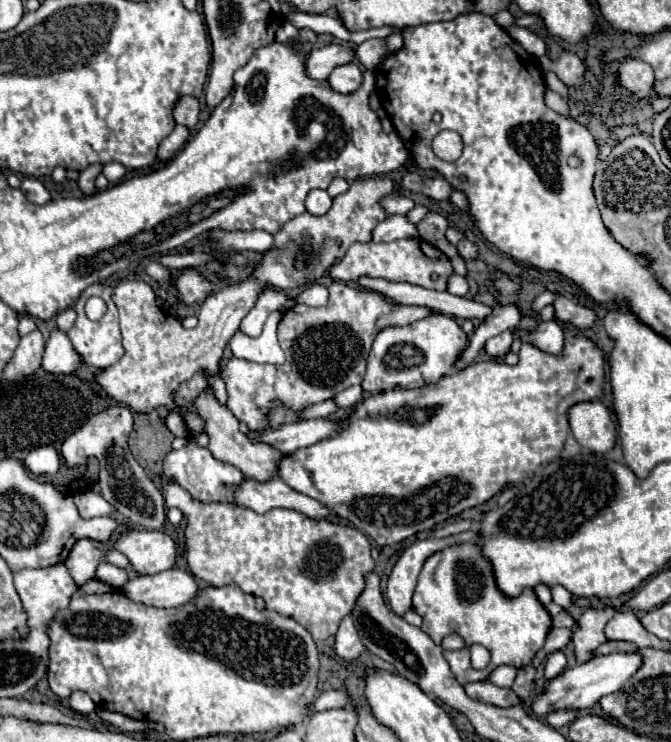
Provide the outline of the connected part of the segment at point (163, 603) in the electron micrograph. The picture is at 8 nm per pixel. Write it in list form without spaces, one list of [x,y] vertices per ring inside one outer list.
[[[168,569],[158,575],[138,575],[132,577],[124,587],[122,593],[136,603],[176,609],[198,593],[196,579],[180,569]]]

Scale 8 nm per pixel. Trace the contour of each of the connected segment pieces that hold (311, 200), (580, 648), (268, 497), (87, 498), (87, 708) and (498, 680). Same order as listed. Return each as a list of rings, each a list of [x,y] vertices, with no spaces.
[[[314,189],[312,193],[308,193],[306,197],[306,211],[312,215],[324,215],[328,213],[328,209],[332,207],[332,199],[326,191],[322,189]]]
[[[606,607],[606,609],[588,609],[580,617],[578,627],[572,635],[578,663],[586,663],[592,657],[596,657],[598,647],[604,643],[604,625],[612,615],[614,615],[614,609]]]
[[[274,477],[266,483],[258,483],[254,479],[248,479],[246,483],[242,483],[238,487],[236,501],[242,507],[254,509],[256,513],[266,513],[274,507],[282,507],[282,509],[298,511],[314,521],[336,517],[336,513],[332,513],[332,509],[328,509],[328,505],[324,505],[308,495],[296,493],[292,487],[284,485],[284,481],[280,481],[280,477]]]
[[[94,491],[76,493],[74,503],[76,503],[76,507],[78,507],[78,511],[80,511],[80,515],[84,519],[98,517],[98,515],[114,515],[116,513],[116,507],[110,505],[100,493],[94,493]]]
[[[76,691],[70,695],[70,705],[72,709],[76,709],[78,713],[92,713],[96,709],[94,701],[88,697],[88,693],[84,691]]]
[[[496,667],[490,673],[488,681],[494,683],[494,685],[498,685],[498,687],[510,687],[514,683],[516,675],[518,675],[518,669],[516,667]]]

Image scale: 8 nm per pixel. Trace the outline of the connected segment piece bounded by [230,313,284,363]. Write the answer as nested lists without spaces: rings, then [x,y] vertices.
[[[272,313],[268,317],[266,329],[262,331],[260,337],[248,337],[248,335],[236,331],[234,337],[230,339],[232,355],[240,357],[240,359],[256,361],[256,363],[282,363],[284,353],[276,341],[276,327],[278,327],[280,319],[282,319],[280,313]]]

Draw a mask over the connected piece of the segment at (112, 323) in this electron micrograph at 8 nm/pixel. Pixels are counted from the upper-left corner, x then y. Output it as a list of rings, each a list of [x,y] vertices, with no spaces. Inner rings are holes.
[[[92,283],[92,285],[88,285],[88,289],[84,289],[84,293],[80,293],[80,297],[76,299],[74,309],[76,309],[76,313],[78,313],[78,319],[76,319],[76,323],[72,325],[72,329],[68,331],[70,341],[74,343],[74,349],[80,353],[80,357],[82,357],[88,365],[92,365],[92,367],[98,369],[98,371],[104,371],[104,369],[116,365],[116,363],[120,361],[120,357],[124,355],[124,347],[122,347],[120,325],[118,325],[118,309],[116,309],[116,305],[114,305],[114,301],[112,301],[112,285],[104,285],[104,283]],[[92,295],[102,297],[102,299],[106,301],[106,307],[108,307],[108,311],[104,313],[104,317],[102,317],[100,321],[90,321],[90,319],[84,315],[84,303],[86,303],[86,299],[92,297]]]

